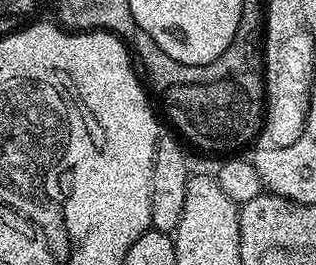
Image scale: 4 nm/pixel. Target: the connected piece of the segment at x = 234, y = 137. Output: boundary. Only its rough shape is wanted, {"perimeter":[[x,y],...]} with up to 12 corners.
{"perimeter":[[234,70],[146,78],[194,145],[236,152],[266,122],[266,90]]}

